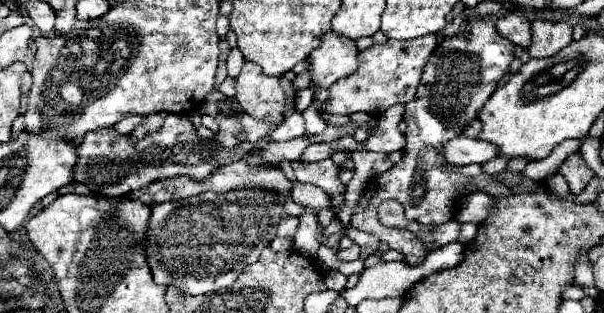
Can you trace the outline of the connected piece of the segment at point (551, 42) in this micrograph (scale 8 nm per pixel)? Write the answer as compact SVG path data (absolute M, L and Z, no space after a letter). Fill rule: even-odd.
M537 19L531 23L531 31L533 41L529 47L529 55L537 59L557 55L573 39L573 29L569 23L547 23Z

